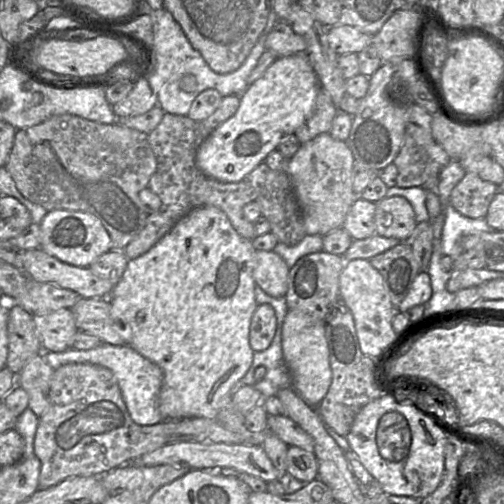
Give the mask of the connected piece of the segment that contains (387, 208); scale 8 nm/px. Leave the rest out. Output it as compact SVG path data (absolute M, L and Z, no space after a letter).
M394 196L385 197L375 204L376 234L409 242L417 226L410 202L404 197Z

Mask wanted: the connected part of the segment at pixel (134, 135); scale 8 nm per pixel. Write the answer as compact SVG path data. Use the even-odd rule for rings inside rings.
M60 114L51 116L37 125L19 129L16 131L14 144L5 168L9 171L20 193L31 202L42 206L47 212L52 210L72 210L88 212L94 215L107 230L114 250L124 251L124 248L138 236L146 225L148 213L139 199L139 193L147 188L149 180L156 170L156 158L150 147L148 134L128 128L119 121L114 124L104 124L72 114Z

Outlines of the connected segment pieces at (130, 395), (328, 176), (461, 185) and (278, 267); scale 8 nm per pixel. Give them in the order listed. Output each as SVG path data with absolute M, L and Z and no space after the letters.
M101 343L89 350L70 348L63 352L42 352L46 363L54 370L69 363L88 363L106 367L114 374L123 400L132 420L142 426L155 425L162 421L159 411L159 394L163 384L162 369L129 345Z
M322 133L301 144L295 155L286 161L285 168L292 183L306 235L324 236L343 227L352 204L360 196L353 189L354 163L355 159L346 141L336 140L330 133Z
M466 173L450 194L450 204L463 216L484 219L493 198L499 191L496 184Z
M256 250L253 280L267 295L278 298L287 292L289 268L274 251Z

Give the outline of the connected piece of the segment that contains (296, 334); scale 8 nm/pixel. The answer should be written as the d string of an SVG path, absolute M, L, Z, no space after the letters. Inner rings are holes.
M288 310L282 324L282 352L292 377L292 386L311 407L318 407L332 382L324 322L298 310Z

